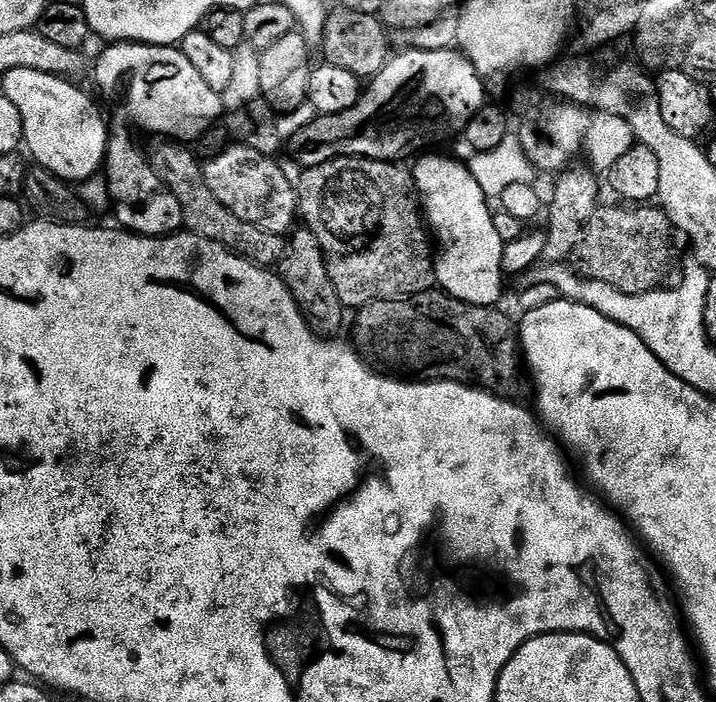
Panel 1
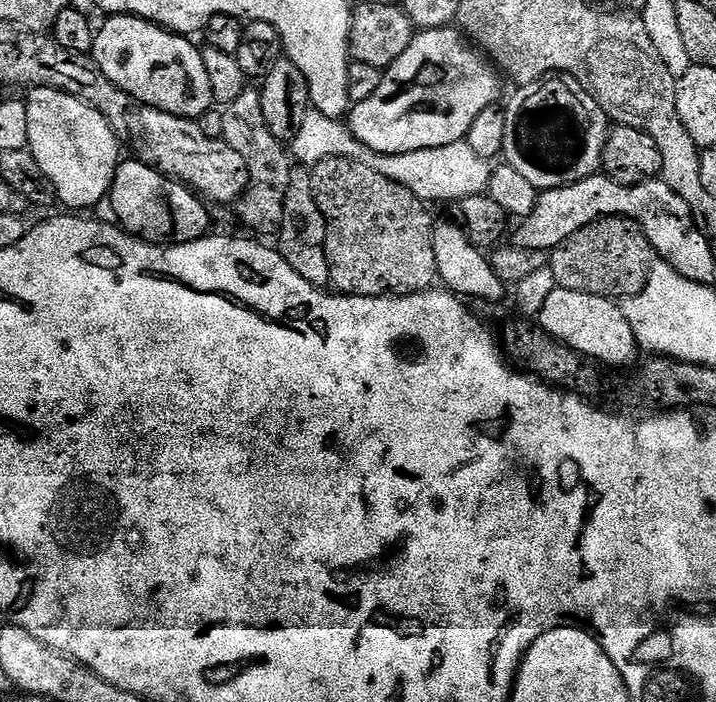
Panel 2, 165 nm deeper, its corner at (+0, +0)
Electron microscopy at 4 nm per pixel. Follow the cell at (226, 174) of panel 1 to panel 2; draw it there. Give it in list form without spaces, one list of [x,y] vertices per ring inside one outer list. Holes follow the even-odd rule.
[[[151,106],[139,110],[140,113],[135,113],[136,120],[134,116],[134,128],[136,124],[140,148],[144,151],[143,159],[157,172],[179,180],[208,202],[213,200],[216,204],[231,205],[243,196],[248,189],[248,171],[238,150],[234,150],[222,138],[206,138],[196,120],[186,120],[183,116],[175,116]]]

